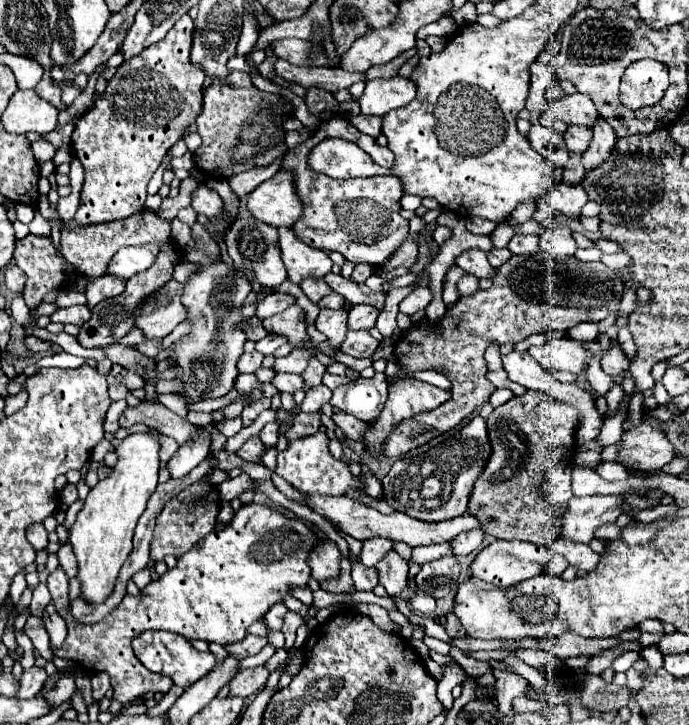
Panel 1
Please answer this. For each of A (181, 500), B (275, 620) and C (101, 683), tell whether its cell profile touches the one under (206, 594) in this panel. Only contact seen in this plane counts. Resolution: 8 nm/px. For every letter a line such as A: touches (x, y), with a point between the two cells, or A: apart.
A: touches (196, 544)
B: touches (271, 608)
C: touches (108, 675)

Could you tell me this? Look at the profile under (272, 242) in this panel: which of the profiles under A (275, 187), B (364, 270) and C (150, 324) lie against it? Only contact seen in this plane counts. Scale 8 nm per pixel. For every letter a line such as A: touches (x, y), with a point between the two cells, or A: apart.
A: touches (259, 219)
B: apart
C: apart

